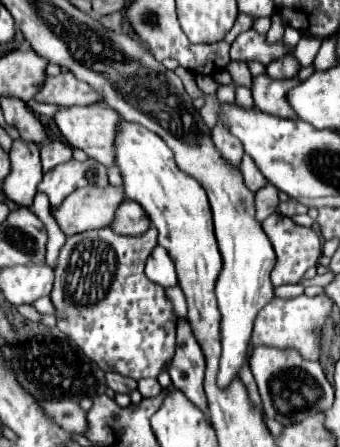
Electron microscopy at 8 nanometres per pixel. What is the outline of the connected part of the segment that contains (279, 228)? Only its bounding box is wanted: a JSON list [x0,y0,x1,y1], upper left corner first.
[261,212,321,286]

